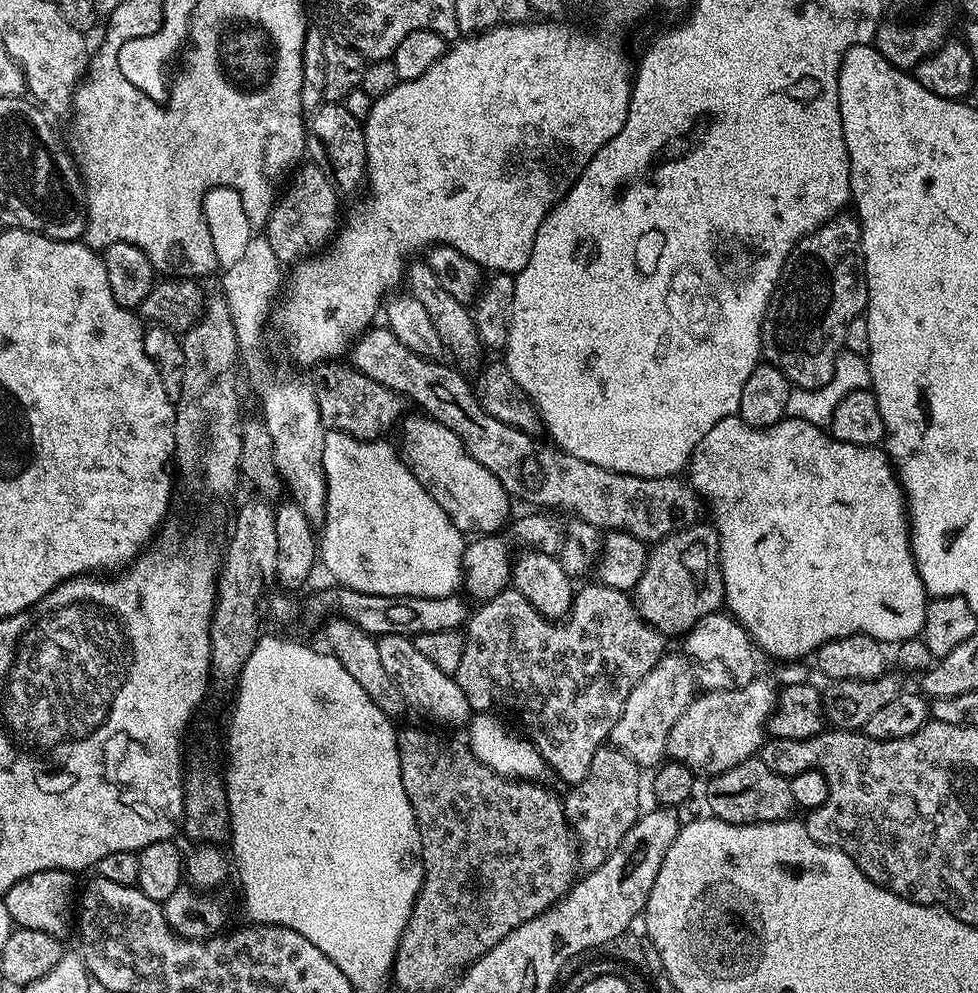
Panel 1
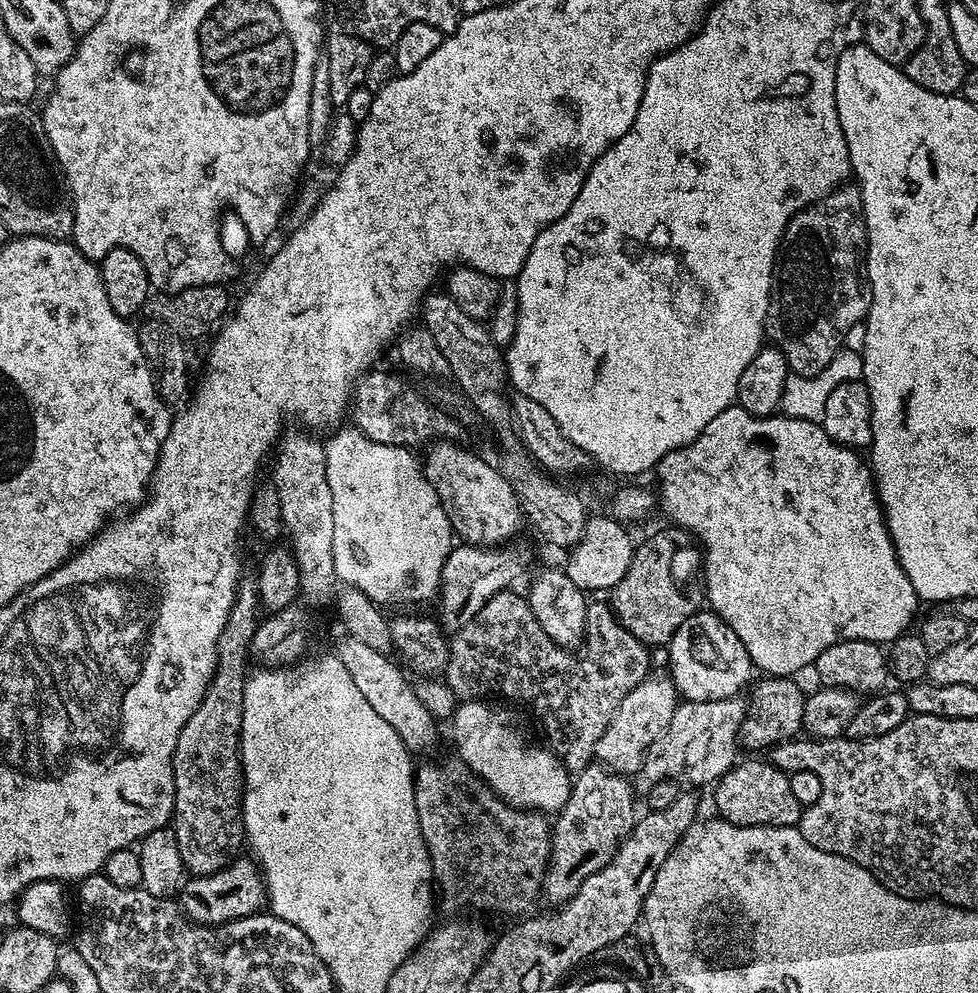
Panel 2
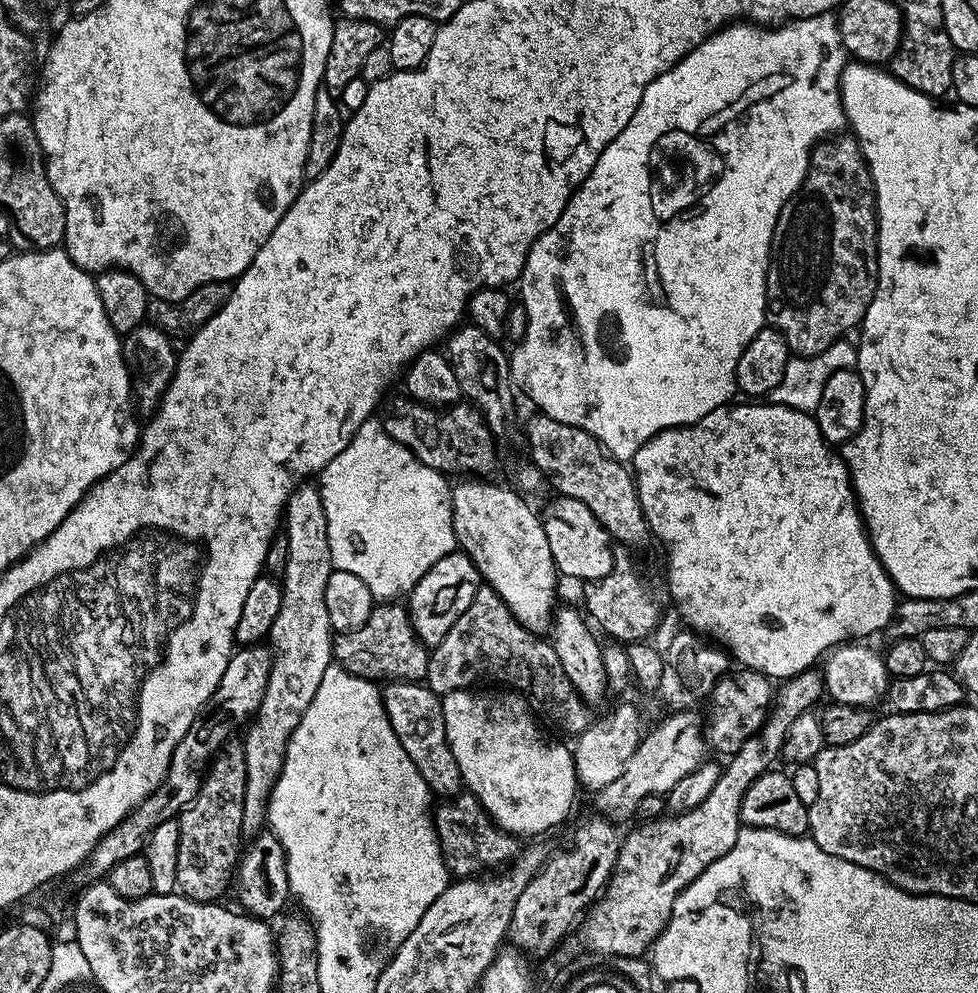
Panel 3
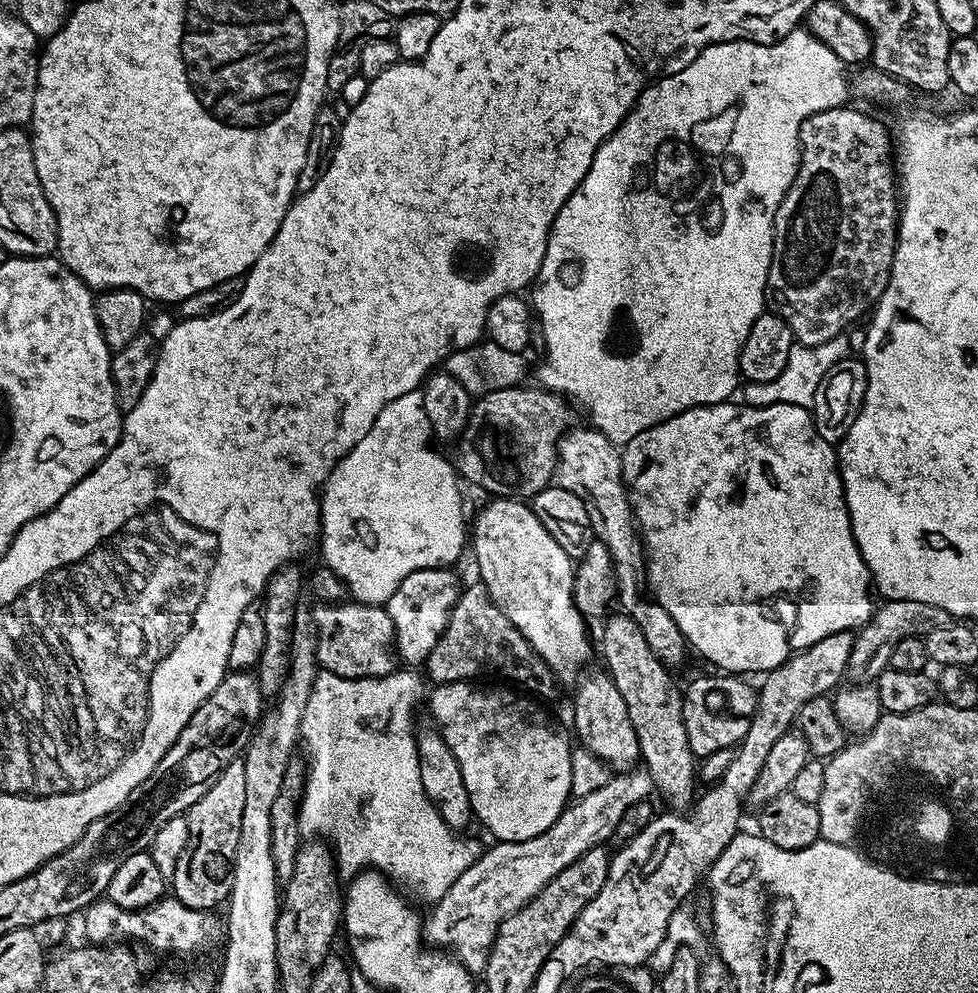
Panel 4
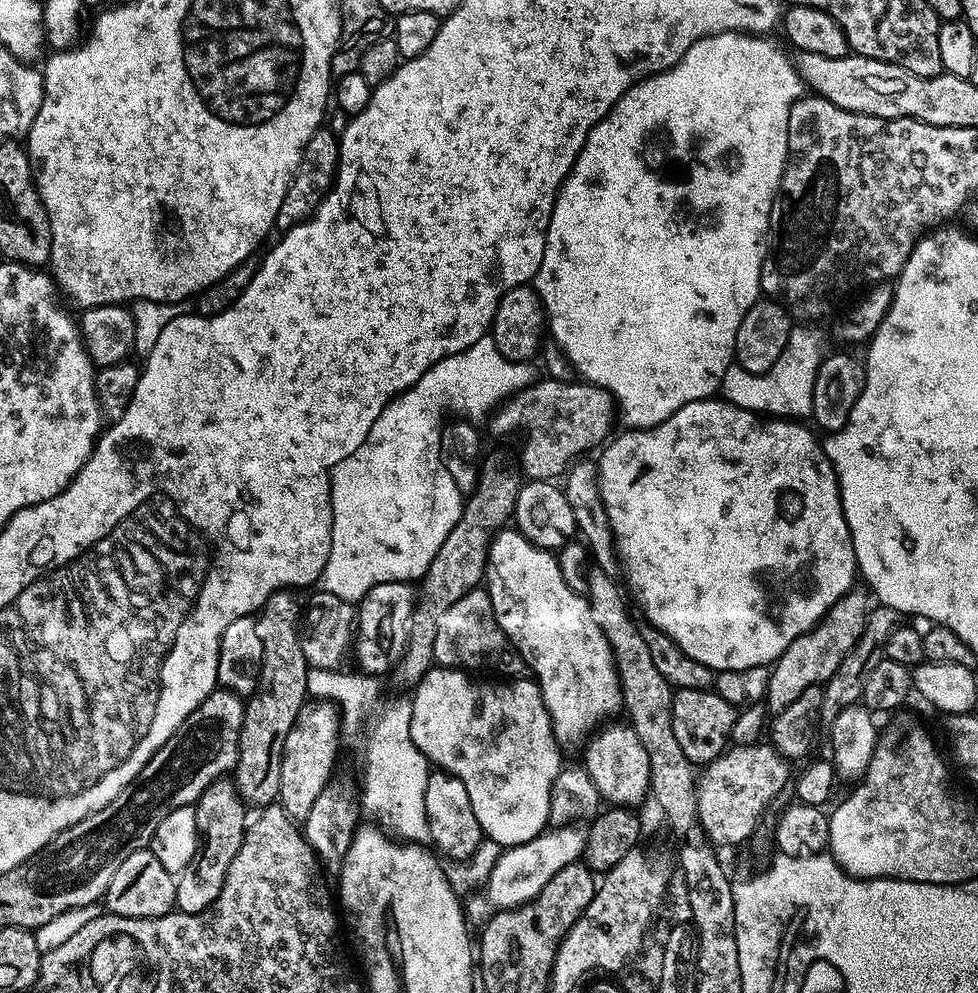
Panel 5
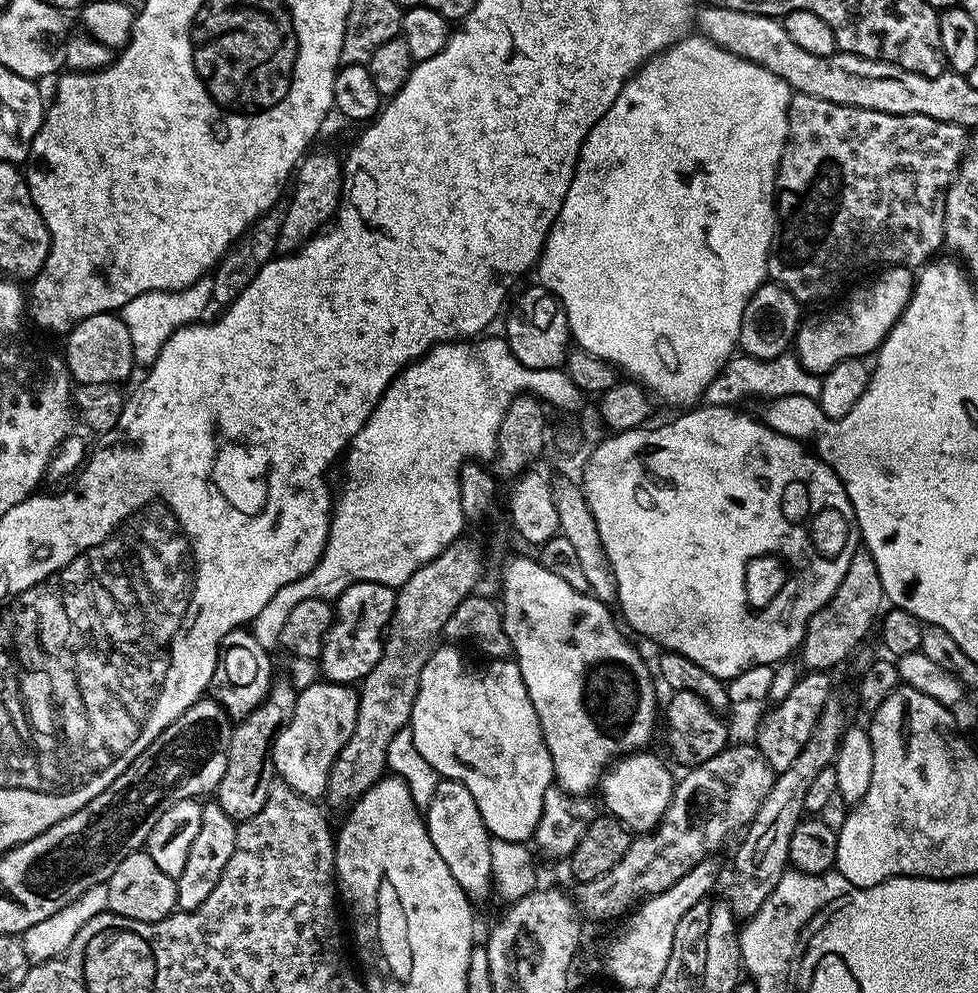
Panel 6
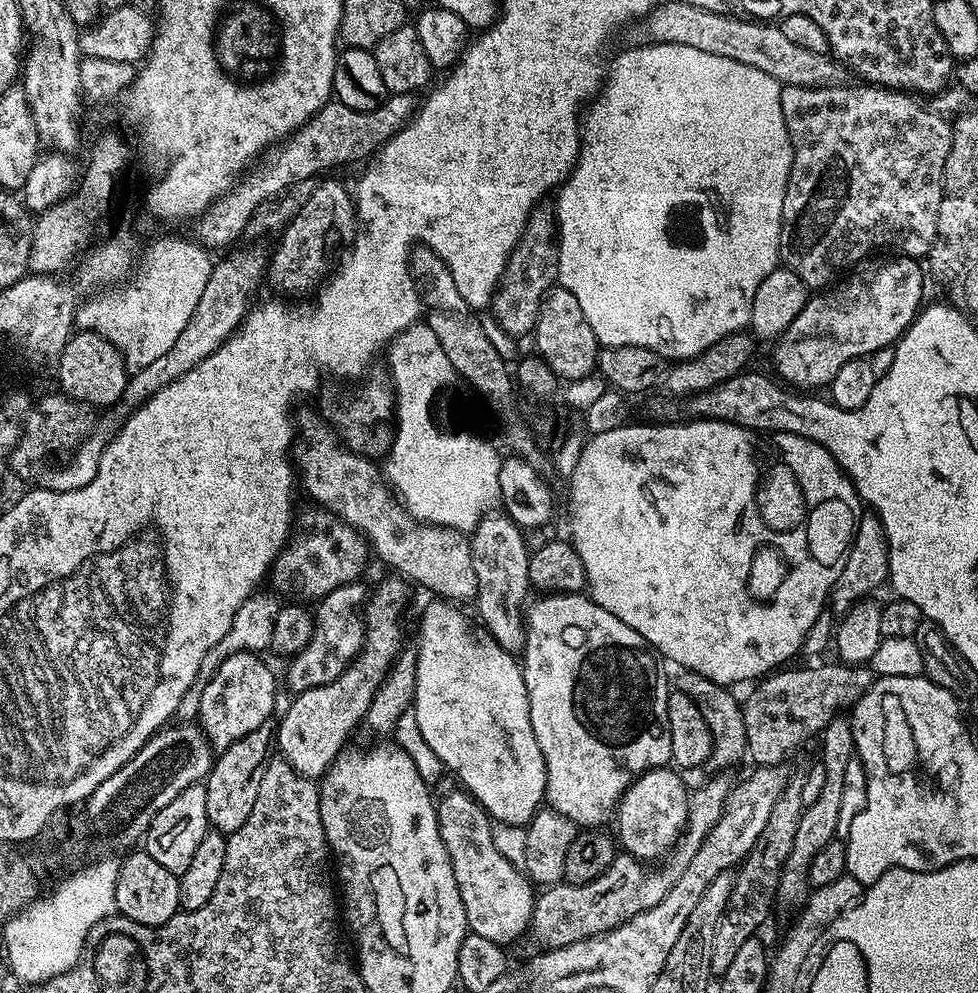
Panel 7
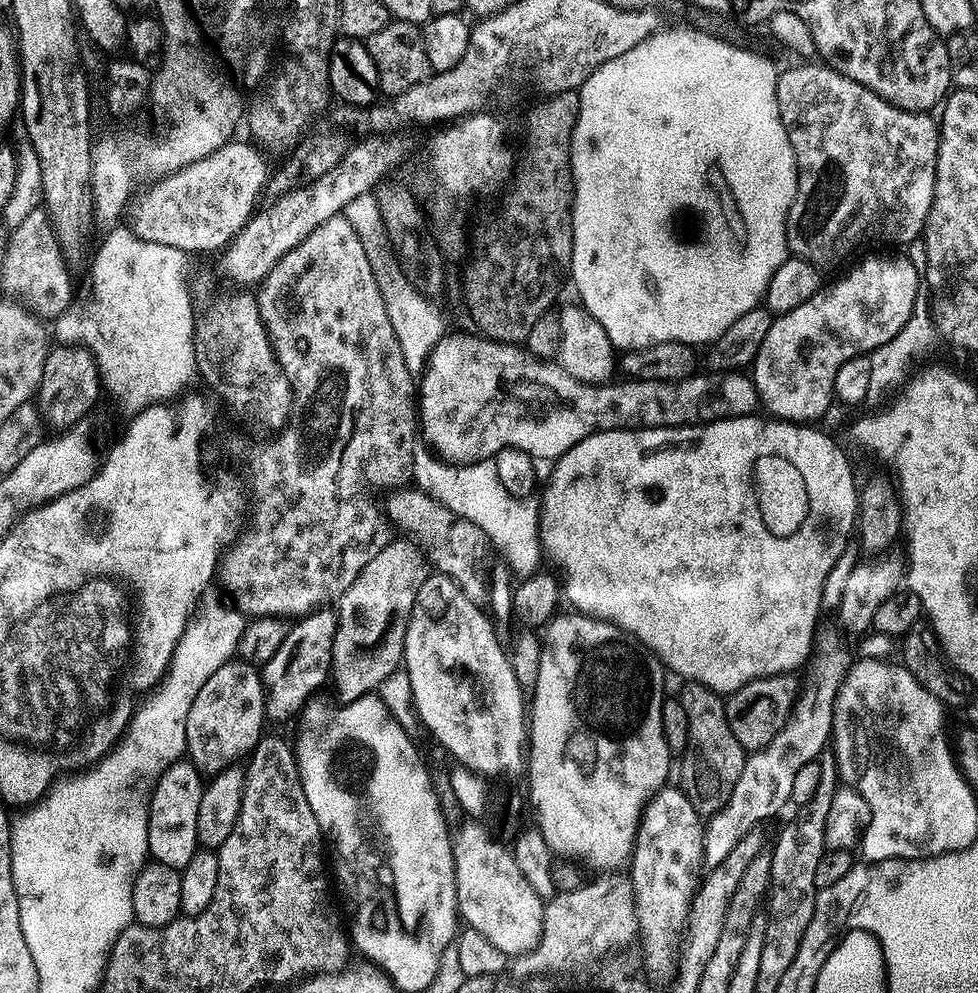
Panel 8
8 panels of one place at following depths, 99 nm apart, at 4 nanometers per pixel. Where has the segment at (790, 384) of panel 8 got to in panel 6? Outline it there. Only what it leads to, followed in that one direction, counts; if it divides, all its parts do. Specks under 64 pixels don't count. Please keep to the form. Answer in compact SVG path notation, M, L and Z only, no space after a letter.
M888 266L881 272L884 273L874 277L869 284L854 289L845 304L840 304L829 312L820 312L809 320L807 317L796 329L794 355L800 359L804 369L823 377L825 372L834 370L838 362L858 360L877 351L884 343L910 302L914 272L913 269L899 266Z

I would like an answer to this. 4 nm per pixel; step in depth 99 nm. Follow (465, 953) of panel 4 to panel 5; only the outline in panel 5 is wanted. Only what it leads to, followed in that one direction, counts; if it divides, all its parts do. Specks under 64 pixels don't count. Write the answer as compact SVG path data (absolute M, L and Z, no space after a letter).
M575 824L552 826L535 836L530 842L522 842L513 848L505 848L500 853L498 862L494 862L494 870L490 870L488 879L482 885L484 896L476 896L467 901L466 916L469 921L487 921L494 910L518 908L521 904L532 900L566 866L577 863L584 855L587 831Z

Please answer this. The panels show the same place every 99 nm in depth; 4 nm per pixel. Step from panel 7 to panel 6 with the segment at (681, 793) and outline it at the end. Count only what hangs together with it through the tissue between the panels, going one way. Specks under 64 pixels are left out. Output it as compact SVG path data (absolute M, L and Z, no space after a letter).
M641 750L621 756L600 777L598 793L604 799L607 815L620 821L633 834L648 834L660 825L660 820L672 801L674 776L672 772L652 753Z

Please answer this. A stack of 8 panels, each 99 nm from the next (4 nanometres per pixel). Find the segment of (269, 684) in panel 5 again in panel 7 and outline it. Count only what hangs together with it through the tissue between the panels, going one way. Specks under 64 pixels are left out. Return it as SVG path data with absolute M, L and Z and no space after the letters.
M272 722L258 726L258 730L250 730L246 738L238 738L215 757L212 771L204 784L206 818L215 831L225 834L237 832L246 818L250 818L250 810L254 810L254 801L258 799L262 774L266 774L266 766L274 756L276 730L277 725Z

